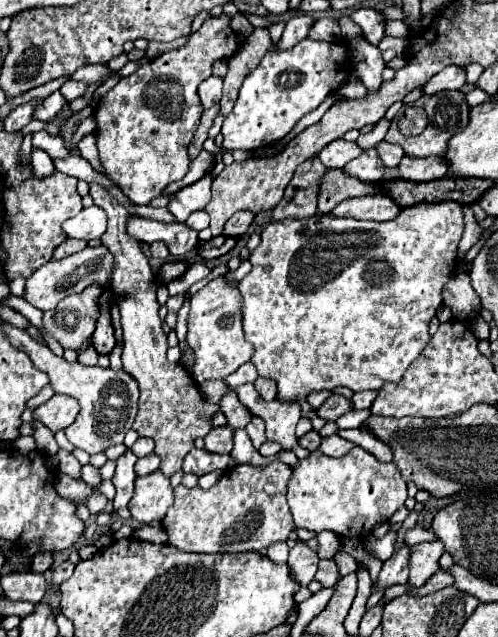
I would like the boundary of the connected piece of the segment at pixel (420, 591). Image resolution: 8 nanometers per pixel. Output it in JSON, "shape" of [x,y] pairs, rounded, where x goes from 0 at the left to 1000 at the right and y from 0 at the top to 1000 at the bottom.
{"shape":[[[878,896],[878,900],[869,900],[869,903],[857,909],[857,915],[849,915],[845,922],[821,922],[817,934],[845,934],[845,937],[849,937],[849,934],[873,931],[873,928],[898,922],[898,918],[910,918],[910,915],[906,915],[906,903],[894,900],[894,896]]]}

